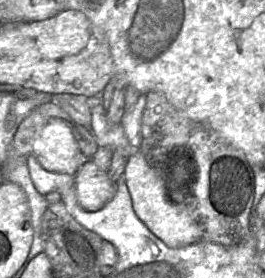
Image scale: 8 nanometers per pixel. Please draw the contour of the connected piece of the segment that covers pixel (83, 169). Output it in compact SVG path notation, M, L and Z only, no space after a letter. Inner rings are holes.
M87 159L74 175L79 205L86 211L102 209L115 195L116 185L108 173L99 169L92 159Z

